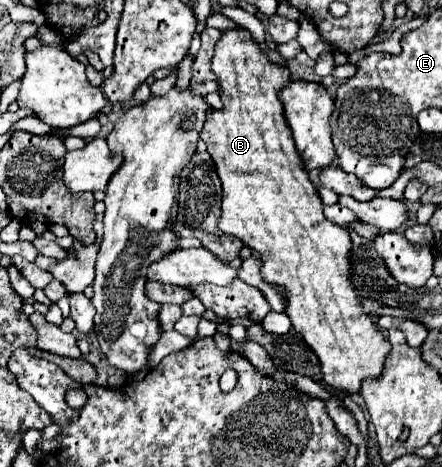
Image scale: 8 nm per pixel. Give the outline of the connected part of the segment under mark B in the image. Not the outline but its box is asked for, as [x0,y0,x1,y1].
[200,28,390,394]

